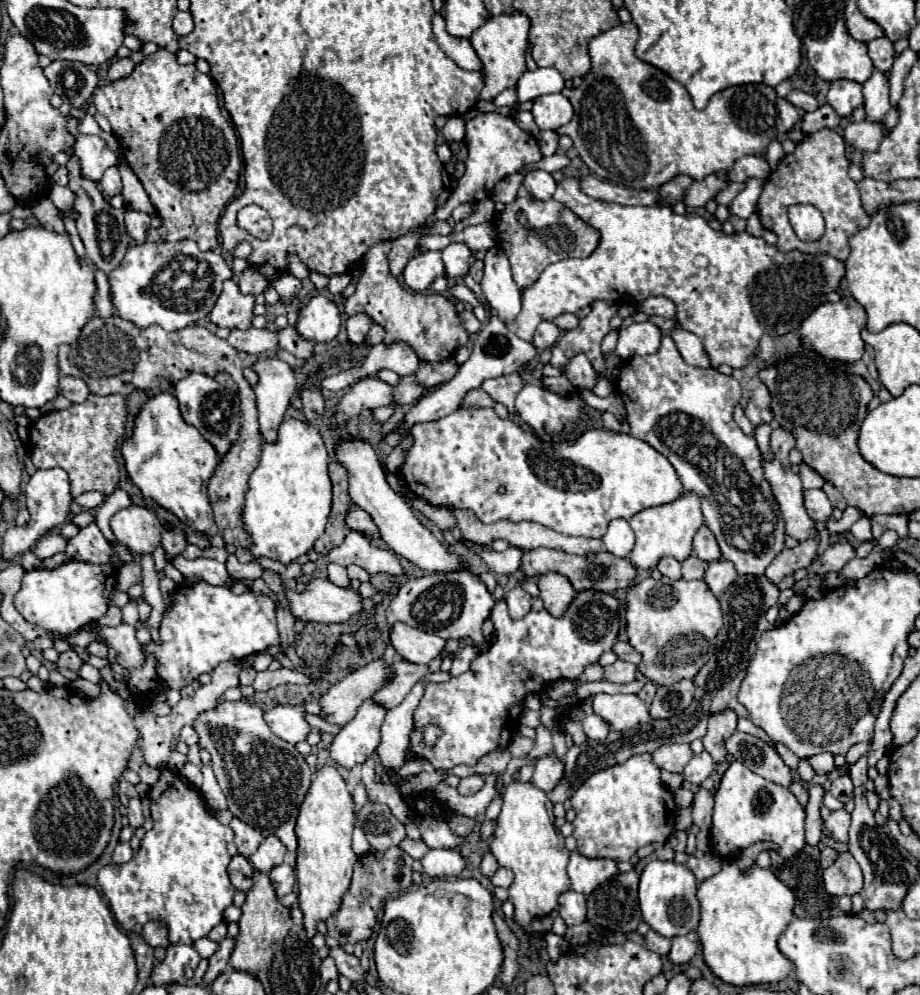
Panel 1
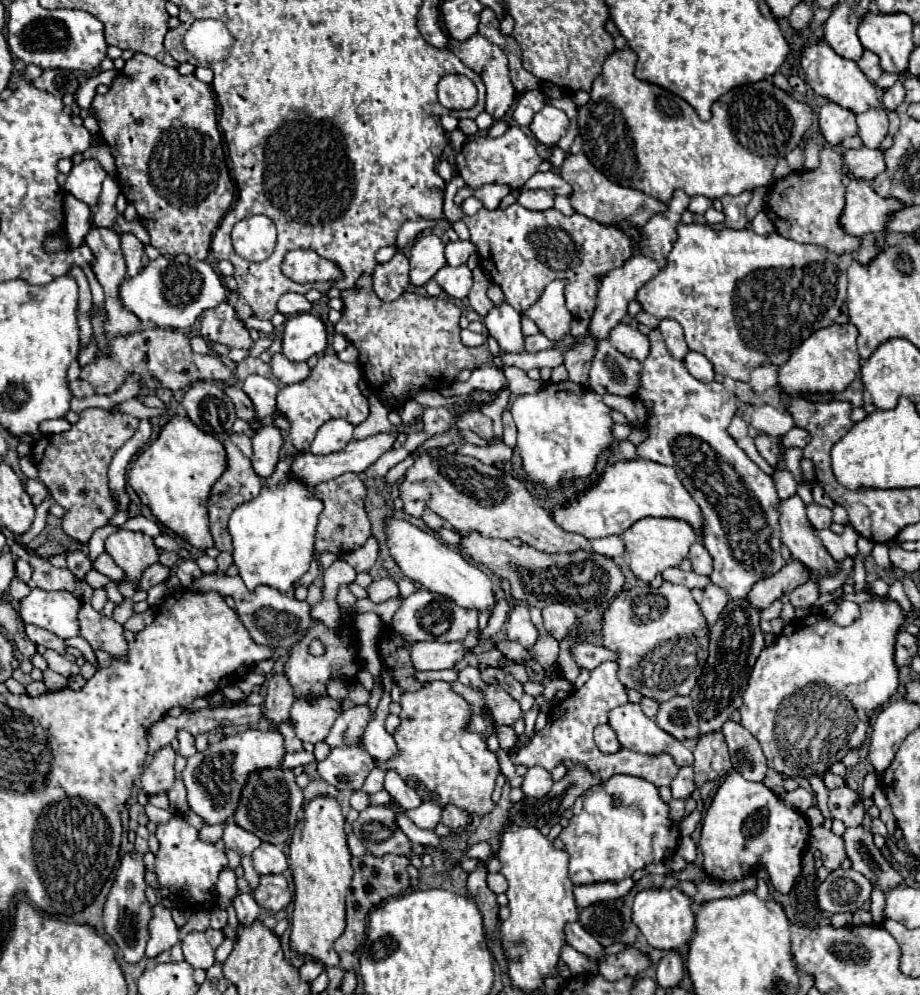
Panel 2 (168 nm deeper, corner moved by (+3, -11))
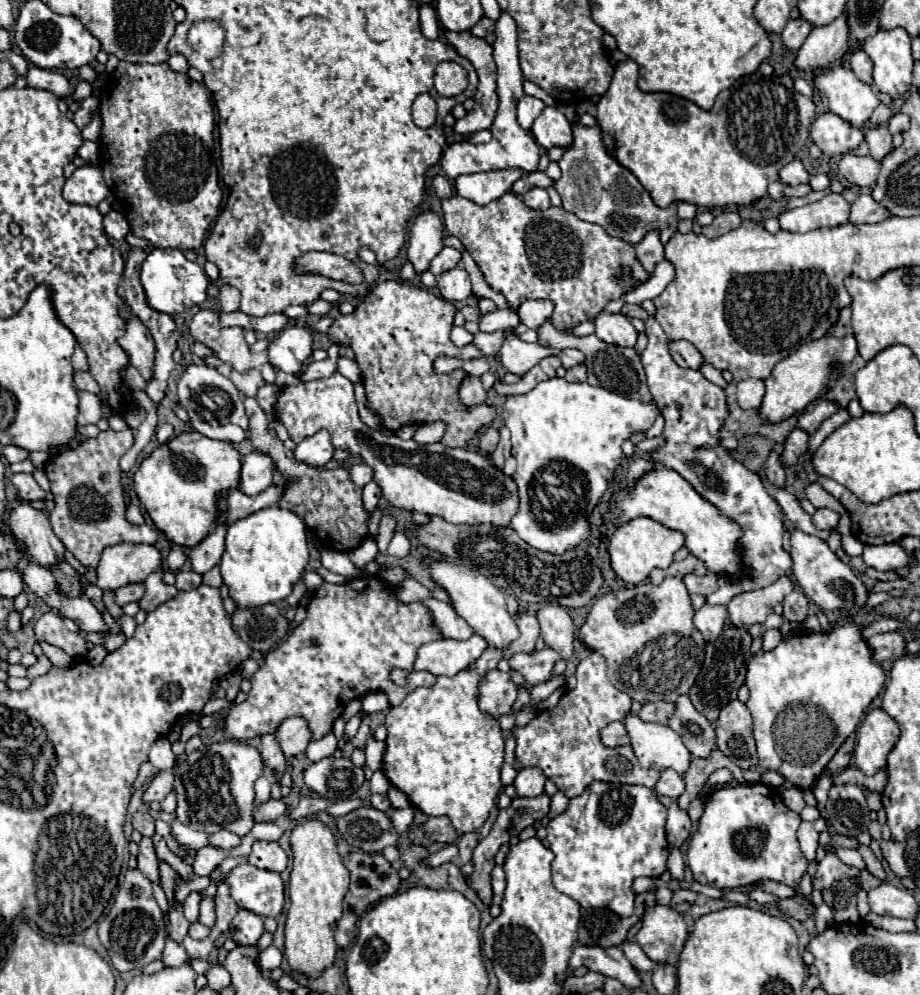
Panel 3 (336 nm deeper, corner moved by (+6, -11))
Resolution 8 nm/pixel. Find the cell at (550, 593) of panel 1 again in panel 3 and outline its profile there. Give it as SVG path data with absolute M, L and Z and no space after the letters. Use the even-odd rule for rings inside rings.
M545 605L539 609L537 619L545 643L563 659L569 659L573 655L573 621L567 609L561 605Z

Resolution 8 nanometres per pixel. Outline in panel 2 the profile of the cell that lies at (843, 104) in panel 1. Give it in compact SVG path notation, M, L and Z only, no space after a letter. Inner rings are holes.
M832 101L826 103L820 109L818 117L820 117L820 131L830 145L838 145L844 137L858 133L856 115L838 103L832 103Z

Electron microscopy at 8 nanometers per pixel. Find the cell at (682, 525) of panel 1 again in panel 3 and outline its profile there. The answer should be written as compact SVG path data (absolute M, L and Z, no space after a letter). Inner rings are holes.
M637 517L631 519L623 525L619 525L611 539L609 539L609 557L611 557L611 567L617 573L617 577L621 577L625 583L637 585L643 583L651 569L659 567L659 569L667 569L673 561L673 555L679 547L683 547L685 543L685 535L673 529L667 529L663 525L659 525L657 521L649 519L649 517Z

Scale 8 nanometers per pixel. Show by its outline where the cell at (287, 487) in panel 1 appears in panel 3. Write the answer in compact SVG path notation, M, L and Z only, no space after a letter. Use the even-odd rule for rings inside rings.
M267 507L227 529L219 569L235 607L247 609L283 601L291 593L293 585L301 579L307 561L309 551L303 519L287 509Z

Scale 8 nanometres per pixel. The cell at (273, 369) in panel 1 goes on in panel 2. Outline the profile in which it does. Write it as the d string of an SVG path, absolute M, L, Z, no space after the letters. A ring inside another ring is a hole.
M274 425L260 427L260 431L256 431L252 437L252 445L254 445L252 467L260 477L268 477L274 471L280 457L282 447L280 429Z

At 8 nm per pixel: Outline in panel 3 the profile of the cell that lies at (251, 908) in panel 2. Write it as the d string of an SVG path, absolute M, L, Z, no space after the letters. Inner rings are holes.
M239 909L229 925L229 931L237 945L257 945L263 935L263 919L251 911Z

